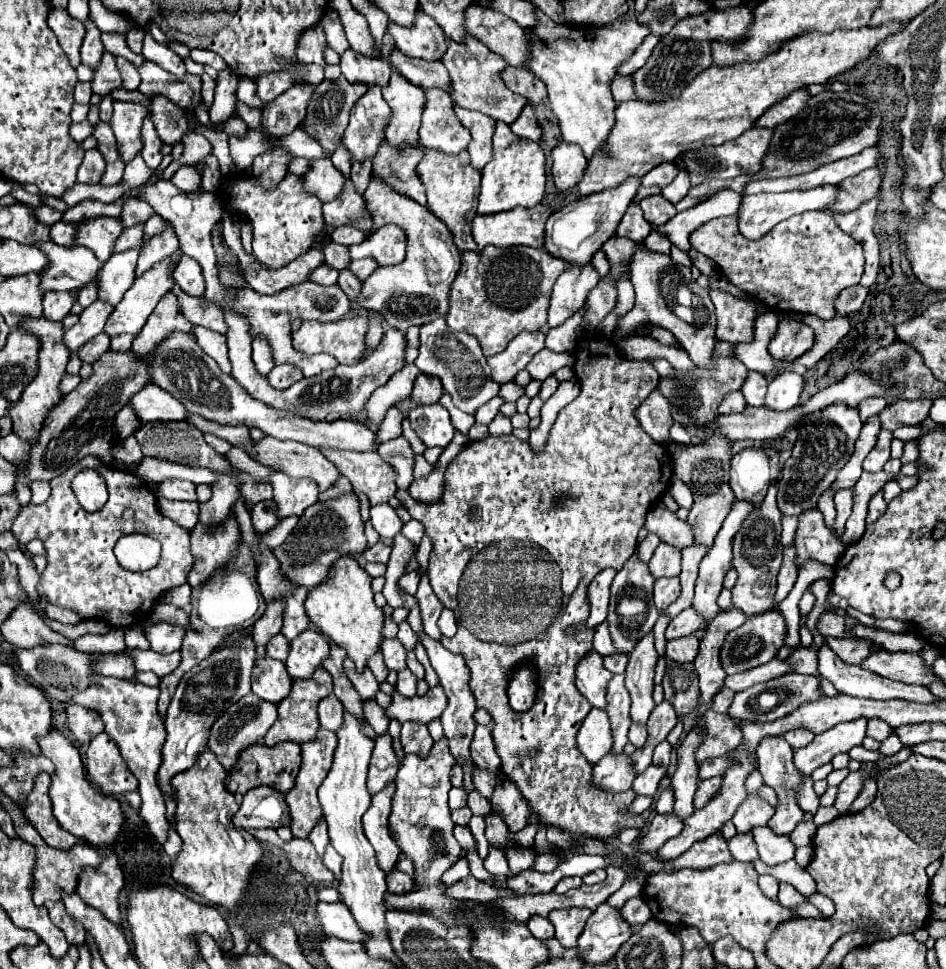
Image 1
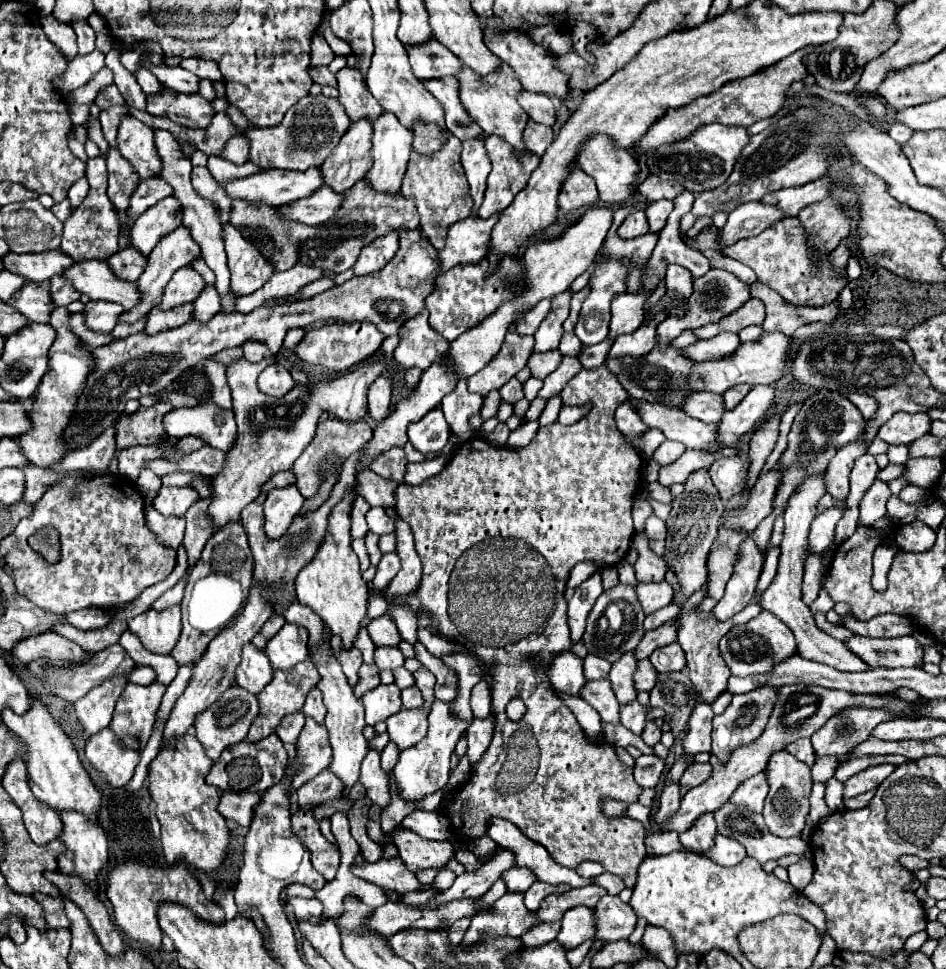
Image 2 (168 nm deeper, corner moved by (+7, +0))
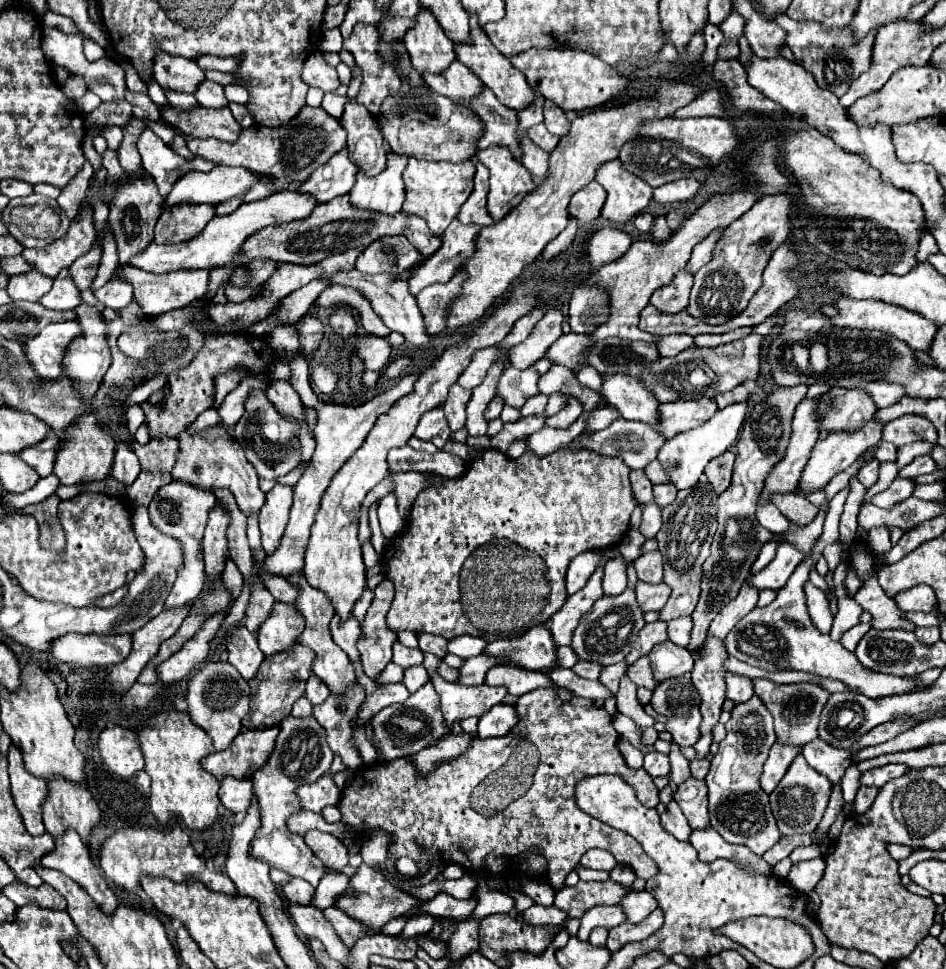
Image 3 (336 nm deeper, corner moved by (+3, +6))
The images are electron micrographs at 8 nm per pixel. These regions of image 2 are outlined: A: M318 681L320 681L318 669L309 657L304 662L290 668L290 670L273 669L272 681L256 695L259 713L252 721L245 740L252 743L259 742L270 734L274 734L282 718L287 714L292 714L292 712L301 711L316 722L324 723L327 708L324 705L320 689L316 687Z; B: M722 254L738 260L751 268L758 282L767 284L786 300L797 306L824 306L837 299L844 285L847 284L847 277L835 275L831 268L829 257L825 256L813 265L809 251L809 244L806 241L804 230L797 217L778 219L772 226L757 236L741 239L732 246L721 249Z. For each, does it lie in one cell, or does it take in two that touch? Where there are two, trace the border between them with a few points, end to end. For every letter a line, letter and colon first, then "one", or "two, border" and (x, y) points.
A: two, border (315, 687), (305, 696), (301, 711)
B: one

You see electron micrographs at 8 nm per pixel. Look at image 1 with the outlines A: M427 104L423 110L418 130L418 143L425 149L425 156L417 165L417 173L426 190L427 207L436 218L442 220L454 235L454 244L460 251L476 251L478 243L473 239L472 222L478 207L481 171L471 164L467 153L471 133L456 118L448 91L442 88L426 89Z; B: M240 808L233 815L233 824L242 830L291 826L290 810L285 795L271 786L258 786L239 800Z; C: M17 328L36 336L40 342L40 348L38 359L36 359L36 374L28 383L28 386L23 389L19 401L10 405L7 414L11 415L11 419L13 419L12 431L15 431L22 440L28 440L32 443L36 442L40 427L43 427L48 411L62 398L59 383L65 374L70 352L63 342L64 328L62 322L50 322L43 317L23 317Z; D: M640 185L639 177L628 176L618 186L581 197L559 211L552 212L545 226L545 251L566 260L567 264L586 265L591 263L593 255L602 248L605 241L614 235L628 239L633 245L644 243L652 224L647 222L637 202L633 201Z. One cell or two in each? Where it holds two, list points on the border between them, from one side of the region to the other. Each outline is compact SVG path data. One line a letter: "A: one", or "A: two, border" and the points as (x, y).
A: two, border (425, 149), (435, 149), (444, 153), (457, 153), (461, 149), (466, 149)
B: one
C: one
D: two, border (633, 202), (626, 208), (620, 218), (615, 229), (616, 234)

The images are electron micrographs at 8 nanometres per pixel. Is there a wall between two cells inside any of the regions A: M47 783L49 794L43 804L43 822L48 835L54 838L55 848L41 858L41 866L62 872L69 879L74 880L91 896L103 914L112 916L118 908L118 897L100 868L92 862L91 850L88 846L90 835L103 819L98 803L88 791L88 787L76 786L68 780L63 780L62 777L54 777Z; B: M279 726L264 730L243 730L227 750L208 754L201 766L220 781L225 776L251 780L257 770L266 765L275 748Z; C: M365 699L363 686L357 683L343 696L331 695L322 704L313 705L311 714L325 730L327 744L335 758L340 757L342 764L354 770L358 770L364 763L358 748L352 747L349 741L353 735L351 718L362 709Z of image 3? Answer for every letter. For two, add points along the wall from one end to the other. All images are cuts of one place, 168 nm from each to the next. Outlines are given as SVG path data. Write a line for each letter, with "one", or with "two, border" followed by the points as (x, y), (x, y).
A: two, border (55, 841), (72, 828), (87, 845)
B: one
C: one

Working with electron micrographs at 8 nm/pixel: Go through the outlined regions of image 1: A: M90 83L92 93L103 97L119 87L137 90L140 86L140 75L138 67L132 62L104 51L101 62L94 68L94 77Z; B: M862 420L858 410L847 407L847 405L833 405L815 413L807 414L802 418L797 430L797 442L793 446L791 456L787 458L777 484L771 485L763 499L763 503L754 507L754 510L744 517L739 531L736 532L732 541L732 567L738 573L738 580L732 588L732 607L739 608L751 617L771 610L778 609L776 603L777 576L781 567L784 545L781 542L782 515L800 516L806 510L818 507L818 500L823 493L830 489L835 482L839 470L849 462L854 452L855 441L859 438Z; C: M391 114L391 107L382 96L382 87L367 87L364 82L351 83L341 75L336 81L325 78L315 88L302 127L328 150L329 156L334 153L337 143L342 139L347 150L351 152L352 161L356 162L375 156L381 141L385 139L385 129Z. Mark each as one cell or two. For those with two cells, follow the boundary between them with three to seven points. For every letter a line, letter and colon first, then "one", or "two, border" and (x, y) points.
A: two, border (116, 56), (115, 64), (122, 86)
B: two, border (777, 484), (775, 497), (778, 509), (782, 514)
C: two, border (368, 87), (350, 108), (349, 118), (341, 136), (342, 138)

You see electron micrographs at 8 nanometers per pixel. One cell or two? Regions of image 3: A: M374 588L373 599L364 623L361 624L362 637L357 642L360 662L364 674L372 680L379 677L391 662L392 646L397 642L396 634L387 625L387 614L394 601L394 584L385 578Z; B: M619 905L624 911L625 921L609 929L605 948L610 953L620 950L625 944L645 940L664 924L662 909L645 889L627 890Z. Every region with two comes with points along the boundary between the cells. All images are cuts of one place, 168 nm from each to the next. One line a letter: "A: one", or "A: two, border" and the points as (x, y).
A: one
B: two, border (657, 907), (641, 921), (636, 923), (625, 921)

